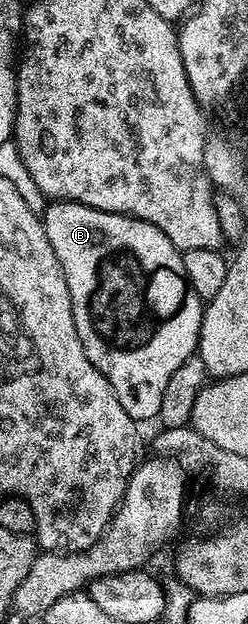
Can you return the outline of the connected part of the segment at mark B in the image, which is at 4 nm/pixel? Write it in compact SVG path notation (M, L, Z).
M75 201L47 204L41 219L68 283L72 315L84 355L108 379L116 399L120 399L120 407L128 411L133 421L145 423L149 417L157 418L168 379L172 379L184 359L195 356L204 312L204 302L192 291L184 275L180 250L152 223L125 213L105 213Z

